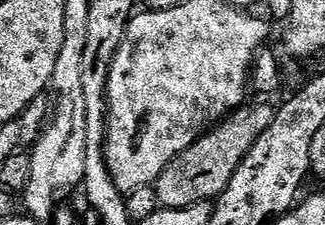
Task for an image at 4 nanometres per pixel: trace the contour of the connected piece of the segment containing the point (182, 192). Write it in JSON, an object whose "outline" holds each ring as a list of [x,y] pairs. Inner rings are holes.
{"outline":[[[247,102],[215,124],[199,140],[192,142],[188,150],[172,158],[172,162],[168,162],[166,169],[153,183],[159,205],[164,208],[187,208],[217,200],[228,182],[232,182],[232,174],[236,174],[240,162],[244,162],[248,150],[256,146],[256,138],[260,138],[260,134],[272,126],[275,111],[275,105]]]}

